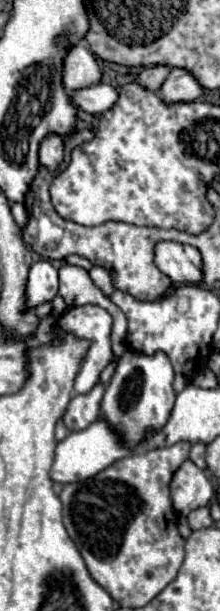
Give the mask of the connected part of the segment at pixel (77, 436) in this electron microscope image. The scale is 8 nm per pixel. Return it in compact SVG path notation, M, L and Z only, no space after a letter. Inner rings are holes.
M99 419L83 431L71 431L61 443L57 443L55 461L51 467L51 479L57 483L63 483L63 485L75 483L75 481L85 481L89 477L95 477L95 473L101 473L103 469L111 467L115 461L127 457L129 453L131 451L119 443L119 439L111 431L111 427L103 419Z

